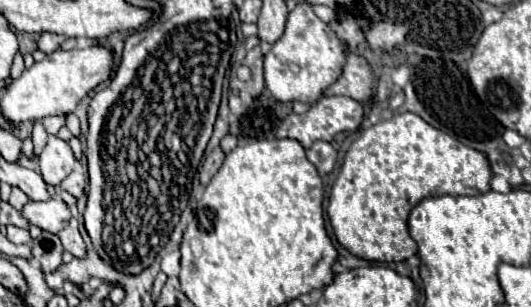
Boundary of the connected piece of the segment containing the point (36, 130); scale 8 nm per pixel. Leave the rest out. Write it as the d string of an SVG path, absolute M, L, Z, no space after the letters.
M36 122L34 128L32 128L32 142L34 142L34 154L36 154L36 158L38 158L38 154L44 150L46 138L48 138L48 134L46 134L42 122Z

